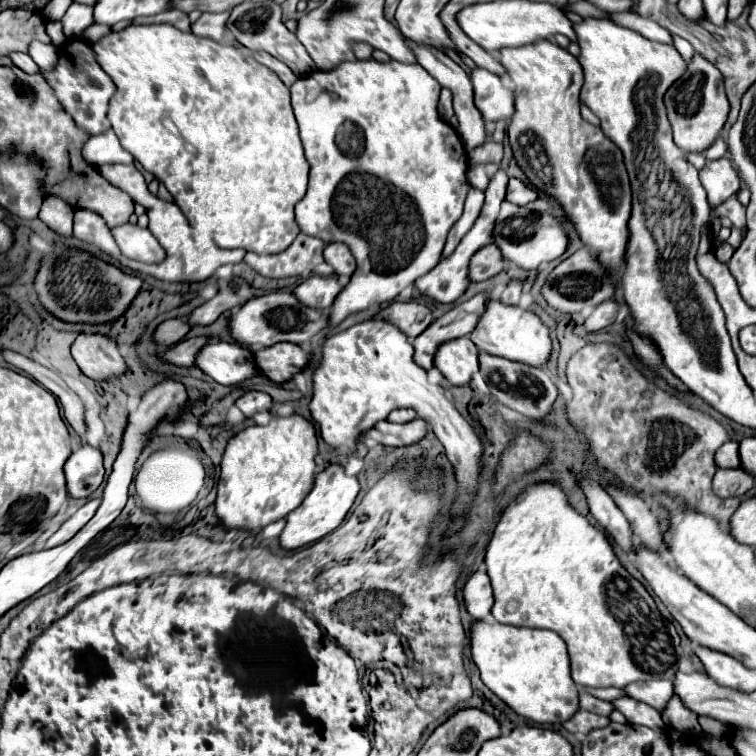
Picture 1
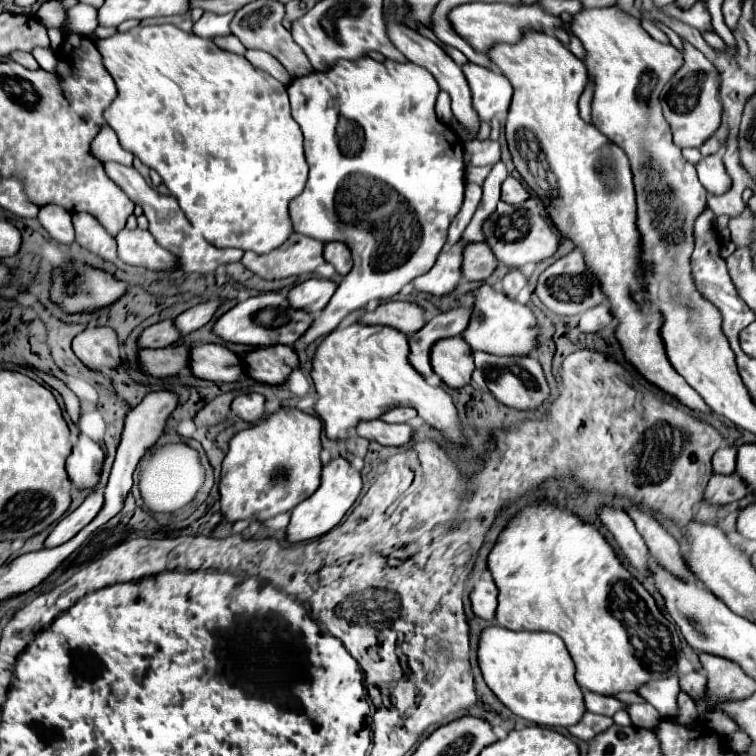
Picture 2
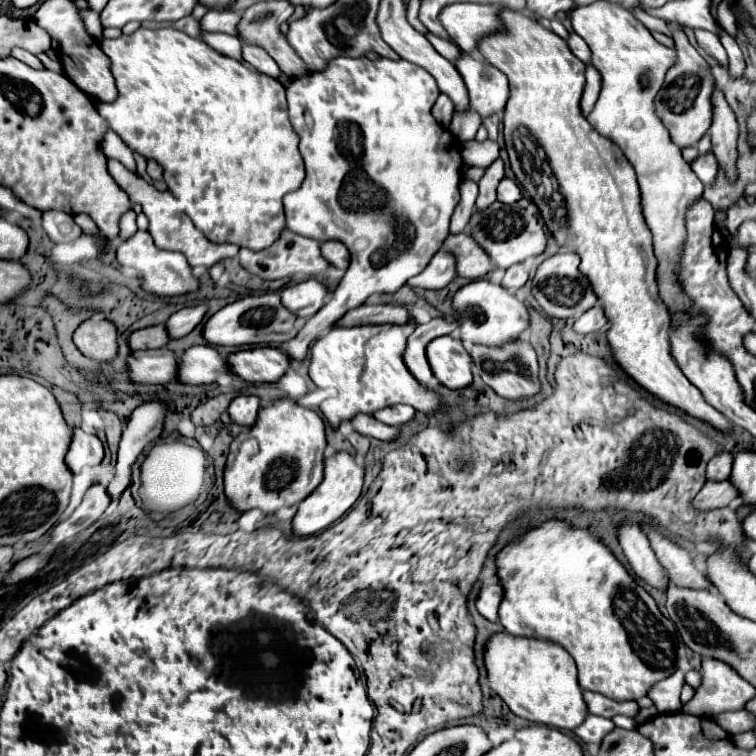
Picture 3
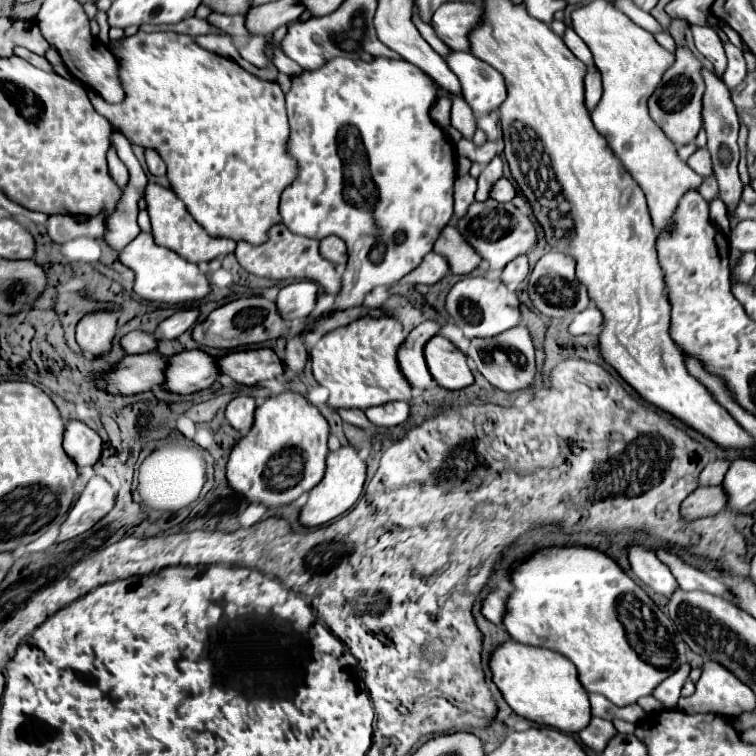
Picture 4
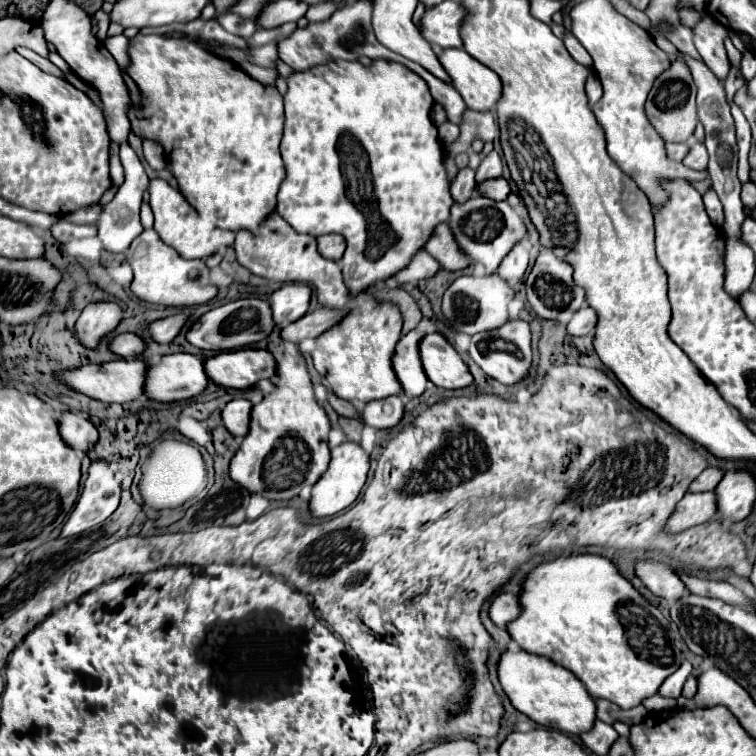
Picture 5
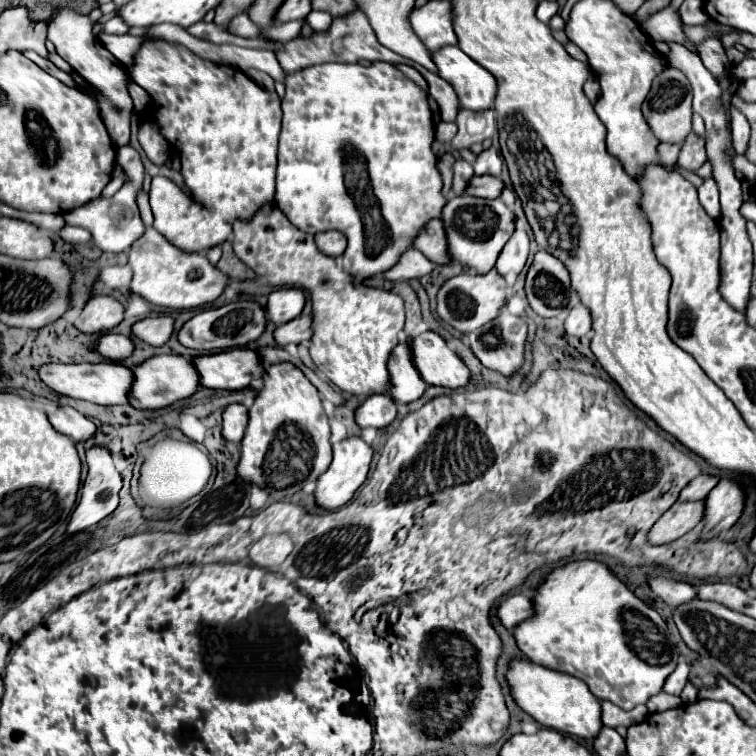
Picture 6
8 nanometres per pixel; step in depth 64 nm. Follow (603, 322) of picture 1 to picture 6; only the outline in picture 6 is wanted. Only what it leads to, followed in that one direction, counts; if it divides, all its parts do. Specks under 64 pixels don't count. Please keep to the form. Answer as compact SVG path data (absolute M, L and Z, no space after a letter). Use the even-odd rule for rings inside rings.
M578 304L576 308L572 308L564 328L566 328L566 334L570 336L586 336L592 330L590 310L584 304Z

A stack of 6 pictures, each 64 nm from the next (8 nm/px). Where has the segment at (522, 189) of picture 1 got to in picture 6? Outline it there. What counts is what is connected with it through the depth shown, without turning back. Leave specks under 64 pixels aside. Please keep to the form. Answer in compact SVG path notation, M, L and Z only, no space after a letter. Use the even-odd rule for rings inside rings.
M474 176L468 184L468 194L480 198L500 198L504 190L504 182L492 176Z

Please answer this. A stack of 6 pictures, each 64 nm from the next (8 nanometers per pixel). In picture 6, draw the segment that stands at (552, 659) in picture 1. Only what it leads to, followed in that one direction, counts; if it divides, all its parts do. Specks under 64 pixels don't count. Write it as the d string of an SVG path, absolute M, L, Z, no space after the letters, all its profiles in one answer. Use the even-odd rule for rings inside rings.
M520 654L514 660L510 660L506 682L510 686L514 702L544 728L560 730L562 734L586 740L594 738L600 732L600 702L596 700L596 696L592 696L592 692L582 680L576 680L574 676L568 676L564 672L538 666Z

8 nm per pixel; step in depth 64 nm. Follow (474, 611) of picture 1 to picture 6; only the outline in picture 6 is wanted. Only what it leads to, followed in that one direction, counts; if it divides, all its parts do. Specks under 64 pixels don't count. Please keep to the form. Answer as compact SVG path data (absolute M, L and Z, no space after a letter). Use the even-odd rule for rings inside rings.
M512 594L498 606L496 616L504 628L514 628L518 622L532 616L532 598L524 594Z

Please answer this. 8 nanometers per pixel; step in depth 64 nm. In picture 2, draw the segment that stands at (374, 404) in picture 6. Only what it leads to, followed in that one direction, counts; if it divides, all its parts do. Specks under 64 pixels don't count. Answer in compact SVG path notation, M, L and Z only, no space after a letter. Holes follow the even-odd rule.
M394 408L382 416L384 422L410 422L416 418L414 408Z

